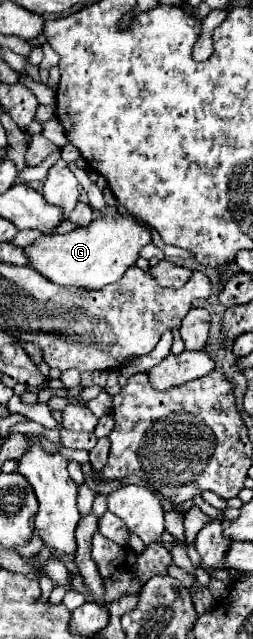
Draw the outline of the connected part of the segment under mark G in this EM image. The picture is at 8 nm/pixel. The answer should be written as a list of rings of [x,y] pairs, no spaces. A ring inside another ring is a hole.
[[[106,213],[86,227],[78,227],[66,235],[42,235],[32,245],[24,247],[28,265],[62,287],[102,289],[120,281],[124,271],[136,263],[138,253],[148,245],[150,229],[140,227],[132,217]]]

